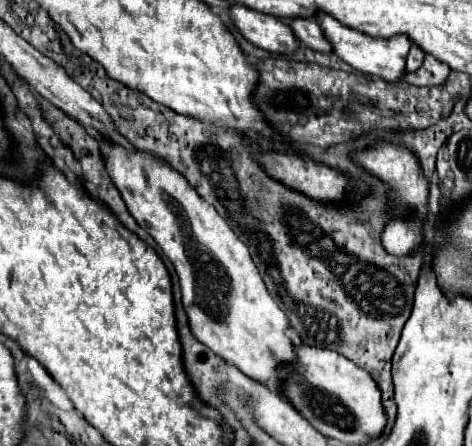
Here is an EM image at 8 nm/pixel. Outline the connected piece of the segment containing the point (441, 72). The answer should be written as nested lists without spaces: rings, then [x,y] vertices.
[[[427,55],[425,61],[423,61],[423,67],[415,73],[407,73],[403,79],[407,83],[413,83],[413,85],[425,85],[425,87],[431,87],[431,85],[441,85],[447,77],[449,77],[449,67],[441,61],[435,61],[433,55]]]

